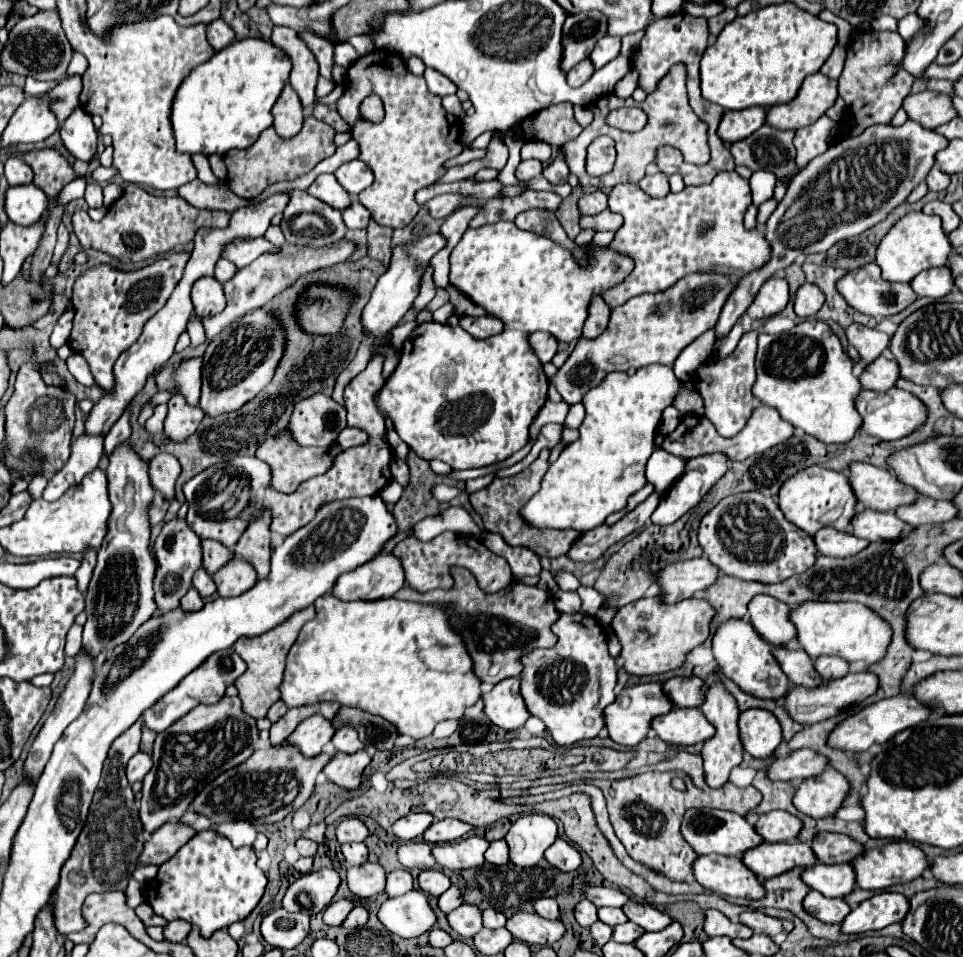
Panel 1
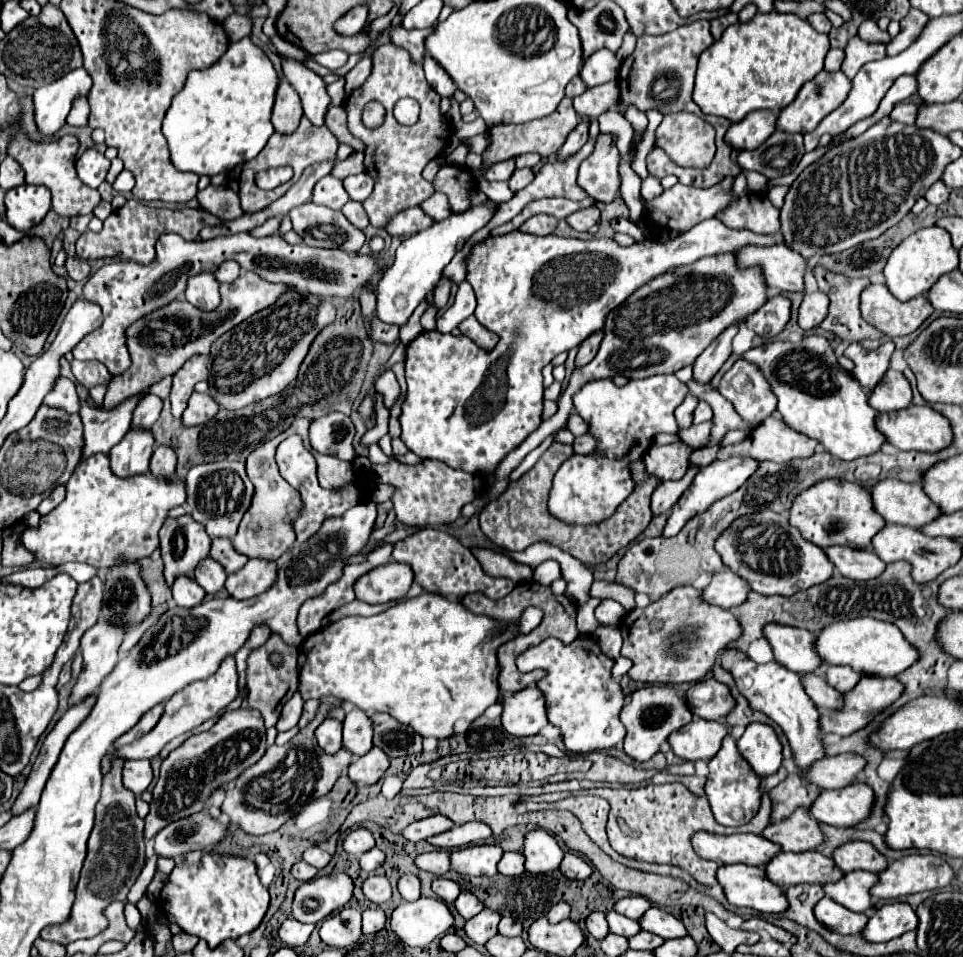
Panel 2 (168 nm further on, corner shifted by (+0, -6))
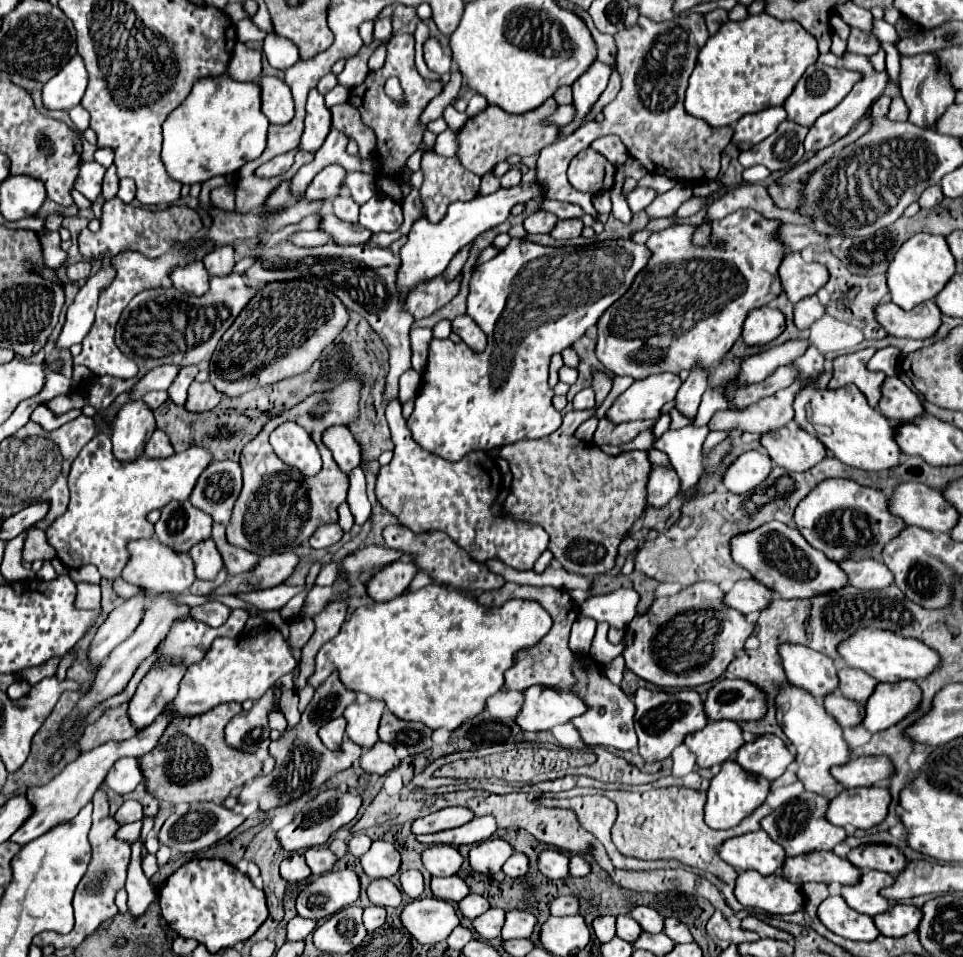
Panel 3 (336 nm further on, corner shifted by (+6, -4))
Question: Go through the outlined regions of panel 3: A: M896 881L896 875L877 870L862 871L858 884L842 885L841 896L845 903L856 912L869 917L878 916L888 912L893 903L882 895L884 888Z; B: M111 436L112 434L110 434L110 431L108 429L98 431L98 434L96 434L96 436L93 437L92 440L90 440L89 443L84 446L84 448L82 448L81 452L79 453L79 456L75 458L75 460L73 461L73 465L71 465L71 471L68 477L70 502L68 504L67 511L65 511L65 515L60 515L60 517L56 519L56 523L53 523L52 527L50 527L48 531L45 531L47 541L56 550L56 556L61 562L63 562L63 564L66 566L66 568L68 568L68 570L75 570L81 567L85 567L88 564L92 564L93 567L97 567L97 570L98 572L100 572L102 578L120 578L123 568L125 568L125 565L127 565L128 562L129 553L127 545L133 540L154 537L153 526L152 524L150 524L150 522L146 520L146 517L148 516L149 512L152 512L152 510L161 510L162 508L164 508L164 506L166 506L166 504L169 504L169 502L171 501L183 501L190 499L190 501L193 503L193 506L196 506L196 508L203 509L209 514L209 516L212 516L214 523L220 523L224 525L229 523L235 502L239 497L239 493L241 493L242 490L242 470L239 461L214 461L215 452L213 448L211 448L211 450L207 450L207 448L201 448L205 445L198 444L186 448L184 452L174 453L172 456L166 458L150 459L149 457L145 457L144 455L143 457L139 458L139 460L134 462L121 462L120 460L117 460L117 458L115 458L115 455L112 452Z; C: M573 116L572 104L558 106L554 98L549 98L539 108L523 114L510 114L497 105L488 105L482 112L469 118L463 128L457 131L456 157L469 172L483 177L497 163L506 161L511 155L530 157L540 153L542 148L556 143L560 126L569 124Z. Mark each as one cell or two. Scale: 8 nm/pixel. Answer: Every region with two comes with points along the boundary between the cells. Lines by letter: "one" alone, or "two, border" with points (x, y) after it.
A: one
B: two, border (214, 461), (196, 479), (190, 493), (190, 498)
C: two, border (558, 106), (542, 123), (554, 124), (559, 127)

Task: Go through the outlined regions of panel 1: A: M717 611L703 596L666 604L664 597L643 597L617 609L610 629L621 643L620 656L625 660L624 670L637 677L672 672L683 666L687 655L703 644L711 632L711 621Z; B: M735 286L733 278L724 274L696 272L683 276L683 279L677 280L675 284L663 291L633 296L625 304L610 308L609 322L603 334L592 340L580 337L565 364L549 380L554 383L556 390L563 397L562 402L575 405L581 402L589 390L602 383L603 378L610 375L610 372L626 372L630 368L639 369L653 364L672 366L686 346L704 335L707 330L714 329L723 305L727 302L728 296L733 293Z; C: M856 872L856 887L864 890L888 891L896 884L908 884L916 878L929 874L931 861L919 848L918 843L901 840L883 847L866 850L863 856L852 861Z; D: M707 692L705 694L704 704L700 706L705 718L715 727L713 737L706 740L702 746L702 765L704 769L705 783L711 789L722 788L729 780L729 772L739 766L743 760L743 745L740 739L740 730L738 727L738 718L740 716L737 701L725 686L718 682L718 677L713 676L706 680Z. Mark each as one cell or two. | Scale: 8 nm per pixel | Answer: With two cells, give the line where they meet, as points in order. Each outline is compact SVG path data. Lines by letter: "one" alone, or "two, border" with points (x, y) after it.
A: one
B: one
C: one
D: one

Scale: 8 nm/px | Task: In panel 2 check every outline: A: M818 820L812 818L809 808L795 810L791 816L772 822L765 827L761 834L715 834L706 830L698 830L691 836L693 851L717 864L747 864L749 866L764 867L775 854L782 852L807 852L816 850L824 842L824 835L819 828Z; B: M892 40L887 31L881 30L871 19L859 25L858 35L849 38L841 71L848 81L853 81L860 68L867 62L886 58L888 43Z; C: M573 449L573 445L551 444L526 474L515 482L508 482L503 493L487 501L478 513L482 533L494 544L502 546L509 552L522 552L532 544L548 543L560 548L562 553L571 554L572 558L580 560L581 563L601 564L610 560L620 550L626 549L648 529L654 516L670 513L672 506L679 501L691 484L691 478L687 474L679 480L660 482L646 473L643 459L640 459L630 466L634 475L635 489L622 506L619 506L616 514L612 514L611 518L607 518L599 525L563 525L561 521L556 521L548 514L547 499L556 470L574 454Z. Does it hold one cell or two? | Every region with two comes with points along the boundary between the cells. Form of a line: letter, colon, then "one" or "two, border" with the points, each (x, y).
A: two, border (761, 835), (770, 839), (780, 850)
B: two, border (858, 34), (862, 39), (883, 40), (887, 43)
C: two, border (660, 482), (654, 488), (649, 498), (649, 509), (653, 516)

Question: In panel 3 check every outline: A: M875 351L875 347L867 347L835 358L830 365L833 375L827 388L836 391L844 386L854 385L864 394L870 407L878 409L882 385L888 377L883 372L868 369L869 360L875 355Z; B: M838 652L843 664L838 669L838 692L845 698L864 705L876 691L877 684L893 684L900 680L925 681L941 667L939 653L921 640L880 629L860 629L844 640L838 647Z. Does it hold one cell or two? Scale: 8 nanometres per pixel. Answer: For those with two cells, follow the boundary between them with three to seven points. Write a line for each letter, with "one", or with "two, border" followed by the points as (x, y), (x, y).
A: one
B: two, border (842, 665), (862, 669), (879, 683)

